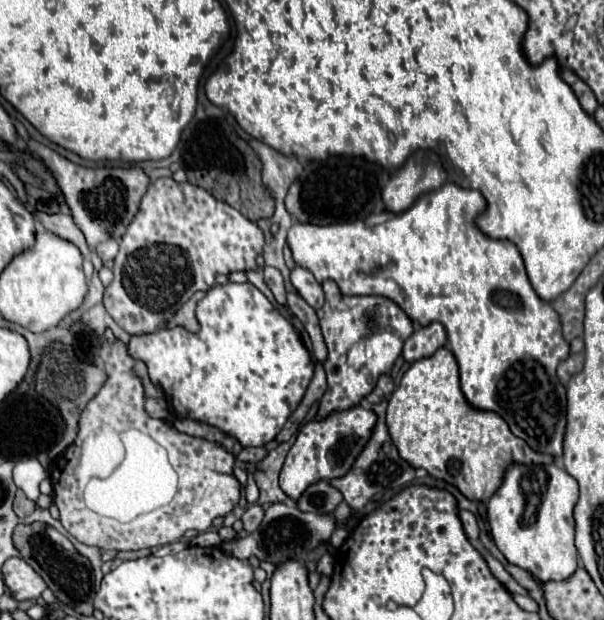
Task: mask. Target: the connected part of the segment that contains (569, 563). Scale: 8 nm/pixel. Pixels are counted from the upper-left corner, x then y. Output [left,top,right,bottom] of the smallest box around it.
[487,463,579,581]

